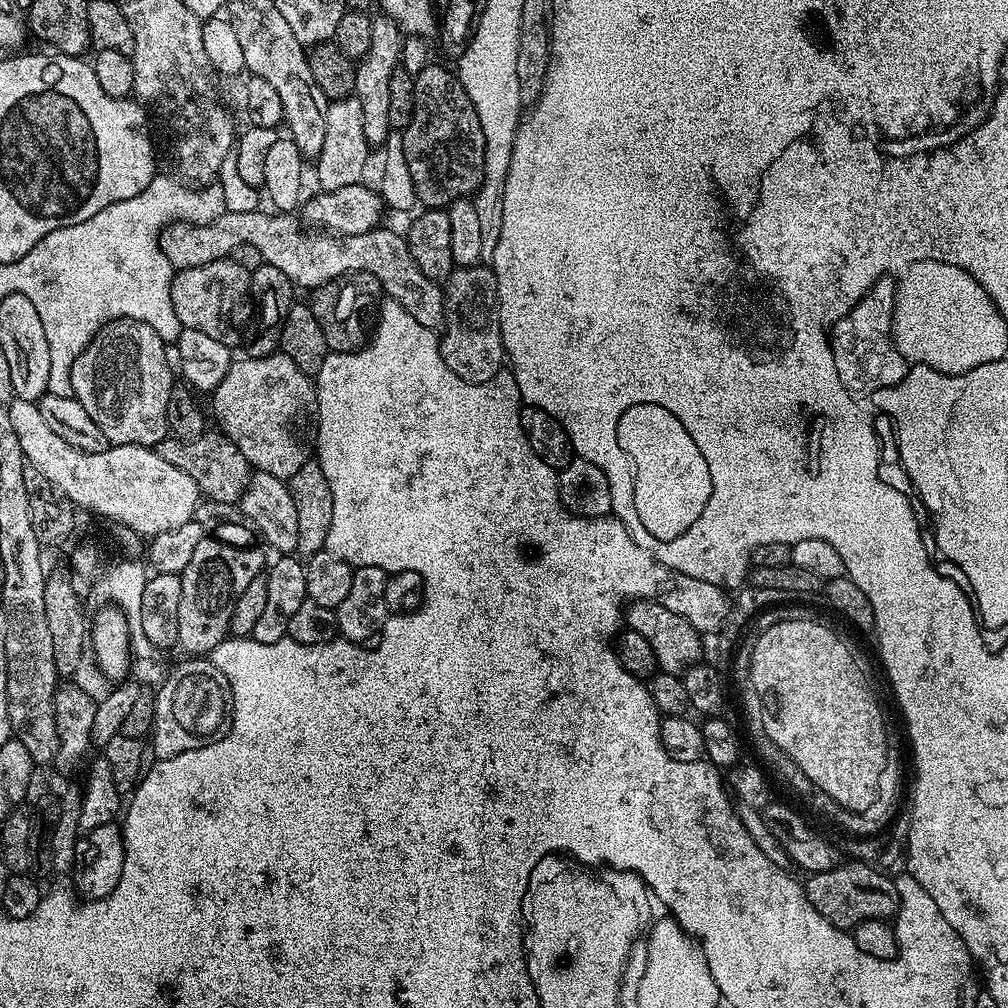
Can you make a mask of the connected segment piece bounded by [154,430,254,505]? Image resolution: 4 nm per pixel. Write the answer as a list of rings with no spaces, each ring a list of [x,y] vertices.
[[[216,430],[205,431],[203,436],[193,440],[177,440],[175,438],[165,438],[154,446],[154,450],[170,466],[178,466],[200,487],[201,493],[209,500],[217,500],[220,503],[235,505],[248,486],[248,480],[254,471],[248,459],[230,442],[227,436]]]

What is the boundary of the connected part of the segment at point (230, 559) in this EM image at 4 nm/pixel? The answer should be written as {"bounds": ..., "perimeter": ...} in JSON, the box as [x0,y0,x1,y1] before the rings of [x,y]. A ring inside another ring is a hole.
{"bounds":[177,538,266,658],"perimeter":[[[211,538],[198,542],[189,565],[179,573],[182,582],[182,598],[178,602],[177,645],[181,649],[184,647],[188,651],[185,653],[196,658],[211,654],[214,646],[218,646],[218,642],[229,637],[230,614],[234,610],[234,602],[238,602],[238,594],[242,594],[242,590],[246,590],[246,586],[250,586],[250,582],[254,582],[254,578],[261,575],[265,568],[266,559],[264,560],[263,554],[256,548],[235,548],[232,544],[223,544],[222,541],[211,540]]]}

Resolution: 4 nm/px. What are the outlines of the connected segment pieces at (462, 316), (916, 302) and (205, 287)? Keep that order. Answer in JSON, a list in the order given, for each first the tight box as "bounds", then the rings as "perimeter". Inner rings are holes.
[{"bounds":[439,267,506,384],"perimeter":[[[491,267],[456,268],[443,289],[444,326],[439,341],[446,366],[450,366],[458,378],[471,384],[494,378],[505,367],[506,342],[500,333],[500,303]]]},{"bounds":[893,264,996,373],"perimeter":[[[918,264],[908,272],[900,288],[898,312],[893,315],[894,344],[907,362],[946,373],[948,368],[944,368],[944,356],[948,356],[948,360],[960,360],[960,344],[968,340],[972,320],[980,316],[980,312],[972,312],[972,304],[984,300],[988,308],[996,308],[993,300],[976,288],[978,286],[966,274],[950,266]]]},{"bounds":[170,258,250,346],"perimeter":[[[231,258],[215,260],[202,266],[179,269],[172,277],[170,298],[174,306],[174,314],[185,328],[202,330],[202,334],[210,334],[210,338],[218,338],[218,342],[236,346],[240,336],[231,324],[232,311],[236,303],[250,292],[250,273],[242,270]]]}]

